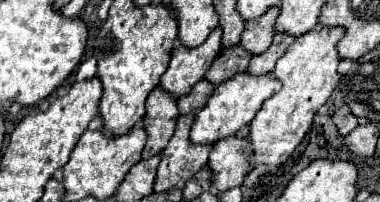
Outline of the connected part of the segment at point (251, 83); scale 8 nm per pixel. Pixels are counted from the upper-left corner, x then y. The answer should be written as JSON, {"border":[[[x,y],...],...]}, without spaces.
{"border":[[[235,73],[231,79],[215,87],[215,93],[207,101],[207,105],[197,111],[195,123],[191,127],[191,141],[193,143],[213,143],[227,135],[235,135],[243,127],[247,127],[257,111],[261,109],[263,101],[269,99],[279,91],[281,83],[273,75],[249,75],[249,73]]]}

